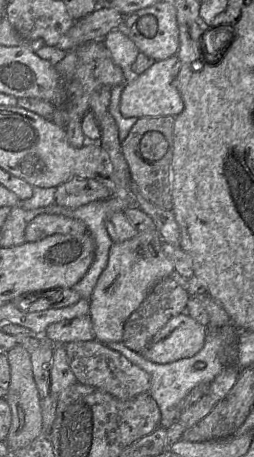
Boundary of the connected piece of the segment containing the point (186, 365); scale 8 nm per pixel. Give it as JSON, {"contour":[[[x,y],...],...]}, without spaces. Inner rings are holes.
{"contour":[[[233,324],[222,328],[214,328],[208,332],[203,349],[191,358],[178,360],[170,364],[156,364],[142,356],[142,354],[127,348],[123,342],[110,342],[106,345],[123,354],[134,365],[140,367],[151,376],[149,394],[158,404],[161,411],[161,427],[168,430],[174,425],[184,412],[184,400],[196,387],[210,386],[215,378],[224,370],[221,364],[223,345],[235,344],[237,332]]]}

